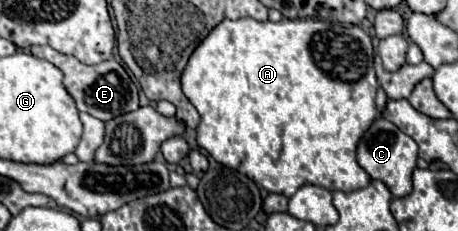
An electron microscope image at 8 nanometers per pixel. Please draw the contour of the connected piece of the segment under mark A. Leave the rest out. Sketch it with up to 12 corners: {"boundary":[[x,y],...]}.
{"boundary":[[221,21],[183,93],[199,147],[291,197],[367,187],[371,37]]}

